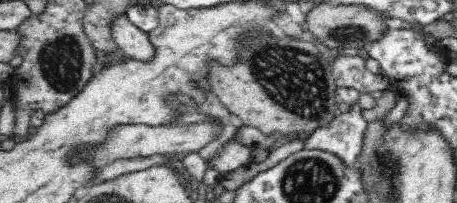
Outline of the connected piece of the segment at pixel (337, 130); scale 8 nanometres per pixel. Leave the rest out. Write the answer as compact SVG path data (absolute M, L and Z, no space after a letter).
M356 105L346 113L339 112L333 122L325 128L317 128L306 136L305 150L323 150L338 156L349 168L354 168L355 160L362 151L367 121Z

